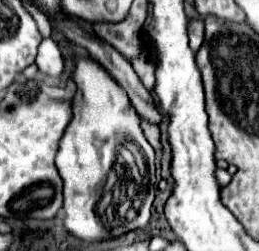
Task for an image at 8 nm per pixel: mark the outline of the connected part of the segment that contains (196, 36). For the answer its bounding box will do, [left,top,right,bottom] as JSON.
[189,19,205,51]

